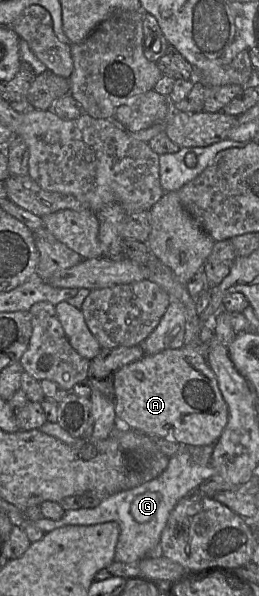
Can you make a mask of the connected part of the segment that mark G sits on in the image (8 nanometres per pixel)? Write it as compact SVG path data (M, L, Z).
M214 445L180 446L177 454L170 457L168 467L159 477L135 488L105 497L95 508L67 510L59 520L43 517L29 522L45 533L67 525L88 526L117 522L120 526L120 535L114 559L126 565L136 565L149 557L150 552L159 545L161 534L176 504L192 492L197 492L198 487L214 475L214 468L211 465L213 449Z

